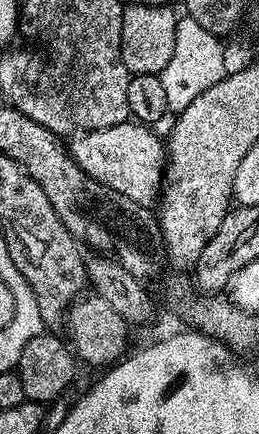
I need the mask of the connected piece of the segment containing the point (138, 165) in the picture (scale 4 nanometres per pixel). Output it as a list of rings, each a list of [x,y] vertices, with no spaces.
[[[125,122],[77,135],[71,141],[70,151],[78,166],[90,174],[90,178],[134,202],[152,206],[157,203],[166,180],[166,144],[152,132],[155,131],[151,127],[139,122]]]

